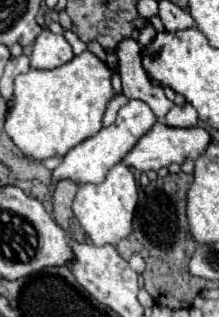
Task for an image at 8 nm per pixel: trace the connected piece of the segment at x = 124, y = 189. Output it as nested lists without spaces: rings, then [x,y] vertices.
[[[118,163],[108,171],[104,183],[78,187],[78,193],[74,199],[74,217],[80,221],[90,243],[94,243],[98,247],[116,245],[118,241],[128,237],[132,231],[136,203],[138,203],[138,189],[136,189],[134,175],[126,165]]]

